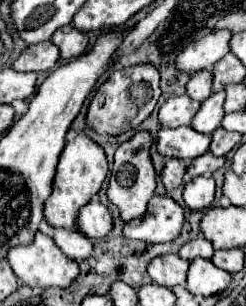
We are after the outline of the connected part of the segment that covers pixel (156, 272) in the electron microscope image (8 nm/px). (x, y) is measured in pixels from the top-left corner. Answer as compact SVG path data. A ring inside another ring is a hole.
M175 253L159 255L147 265L147 273L151 275L151 279L157 285L165 285L165 287L175 287L185 283L187 269L189 269L189 261L181 259Z

